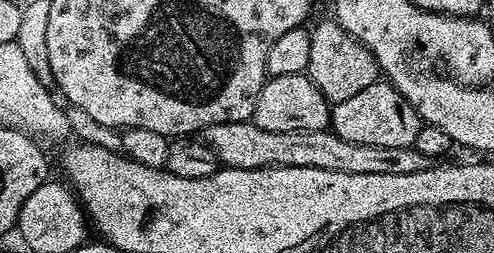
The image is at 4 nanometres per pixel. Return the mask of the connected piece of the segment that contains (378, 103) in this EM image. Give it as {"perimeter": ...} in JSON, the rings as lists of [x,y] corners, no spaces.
{"perimeter":[[[388,81],[367,85],[355,97],[339,101],[331,111],[331,130],[343,141],[355,141],[355,145],[411,147],[421,126],[423,120],[417,110]]]}

